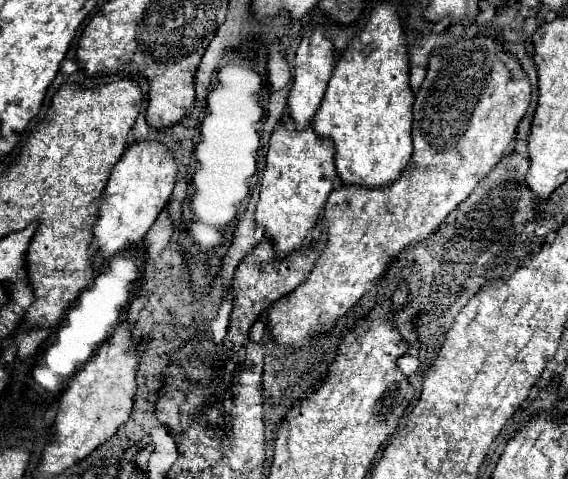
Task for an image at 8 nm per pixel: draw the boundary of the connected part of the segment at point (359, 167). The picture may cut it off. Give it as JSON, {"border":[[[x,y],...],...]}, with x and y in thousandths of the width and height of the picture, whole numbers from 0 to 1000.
{"border":[[[669,10],[655,19],[651,40],[639,65],[620,81],[620,94],[599,119],[570,198],[563,228],[553,240],[553,273],[563,286],[577,286],[588,299],[592,324],[592,357],[606,386],[634,386],[648,395],[683,390],[697,374],[704,374],[708,357],[722,344],[725,324],[725,215],[729,198],[718,177],[718,102],[715,81],[704,56],[704,40],[690,10]]]}

